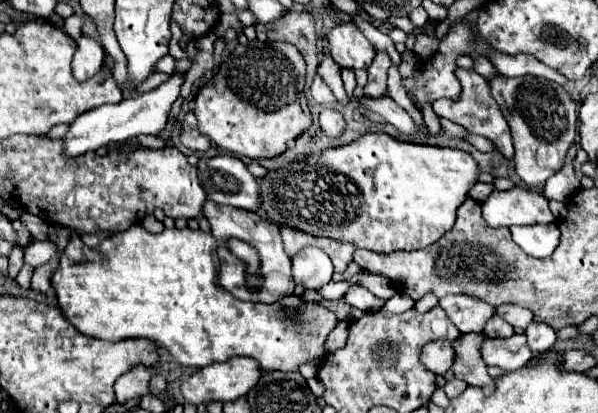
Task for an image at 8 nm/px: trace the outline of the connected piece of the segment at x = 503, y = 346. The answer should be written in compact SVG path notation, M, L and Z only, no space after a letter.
M483 334L481 356L487 366L519 370L533 358L533 352L527 346L525 334L513 334L511 338L487 338Z

